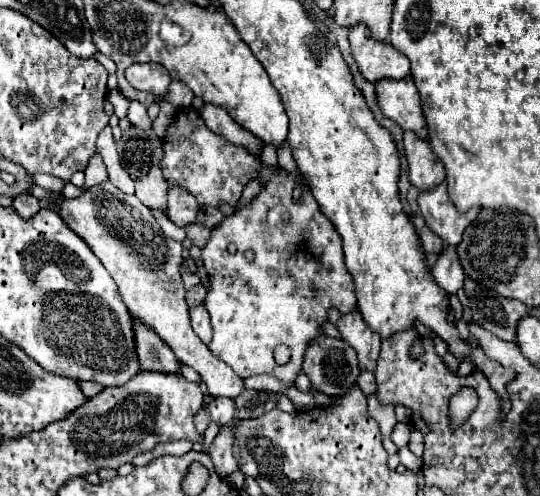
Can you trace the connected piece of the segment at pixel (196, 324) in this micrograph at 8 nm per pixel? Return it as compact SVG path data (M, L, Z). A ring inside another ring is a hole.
M202 304L190 308L190 320L192 320L192 328L200 336L200 340L204 344L210 344L212 328L210 328L210 314L208 314L208 310Z

